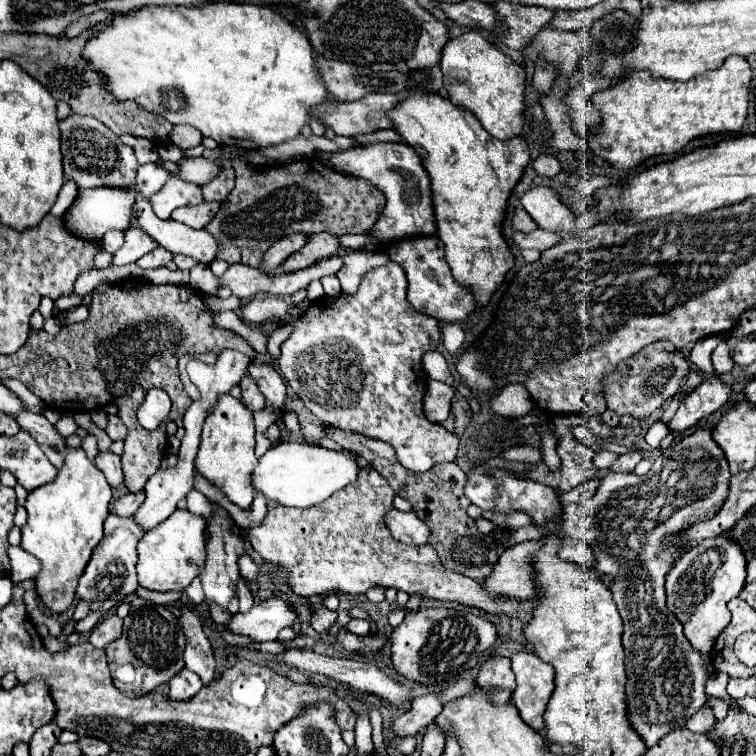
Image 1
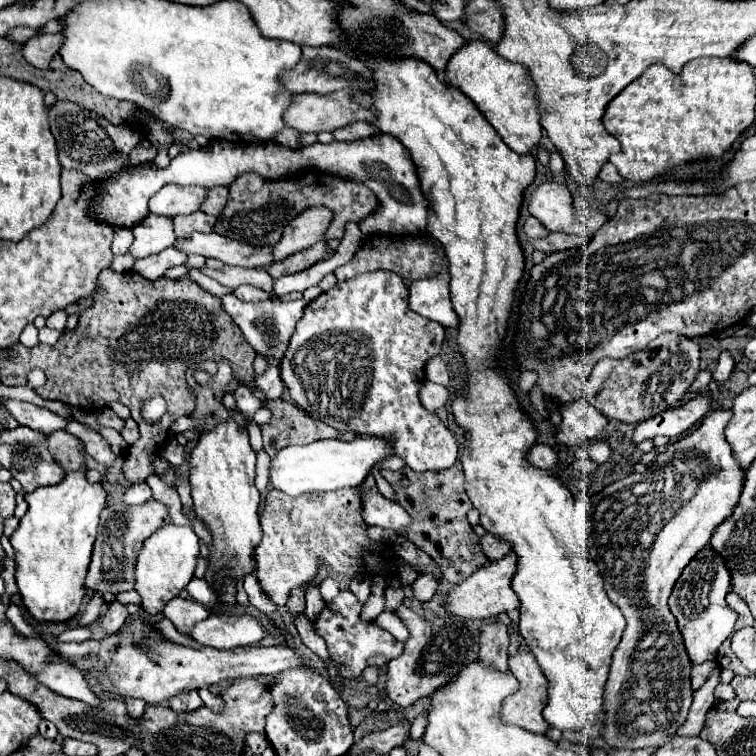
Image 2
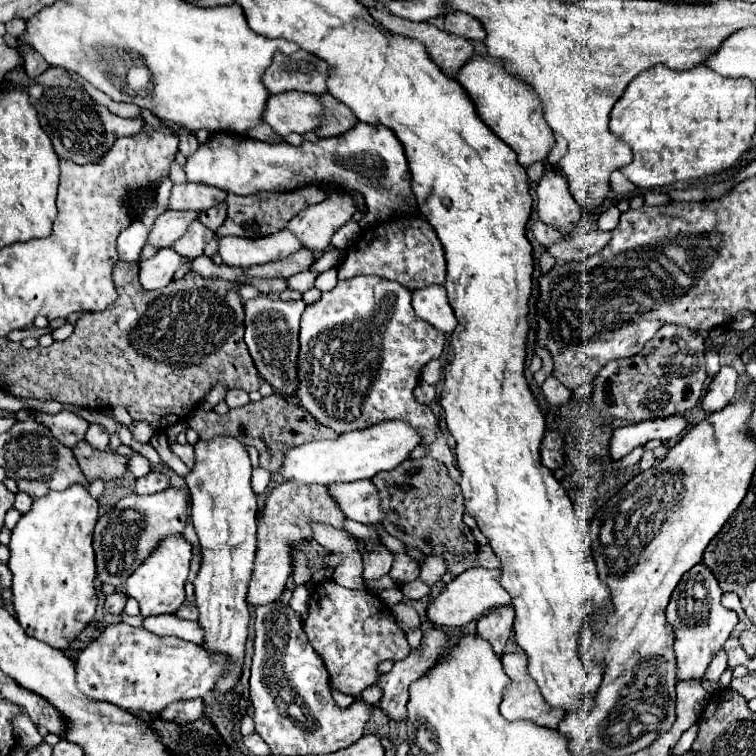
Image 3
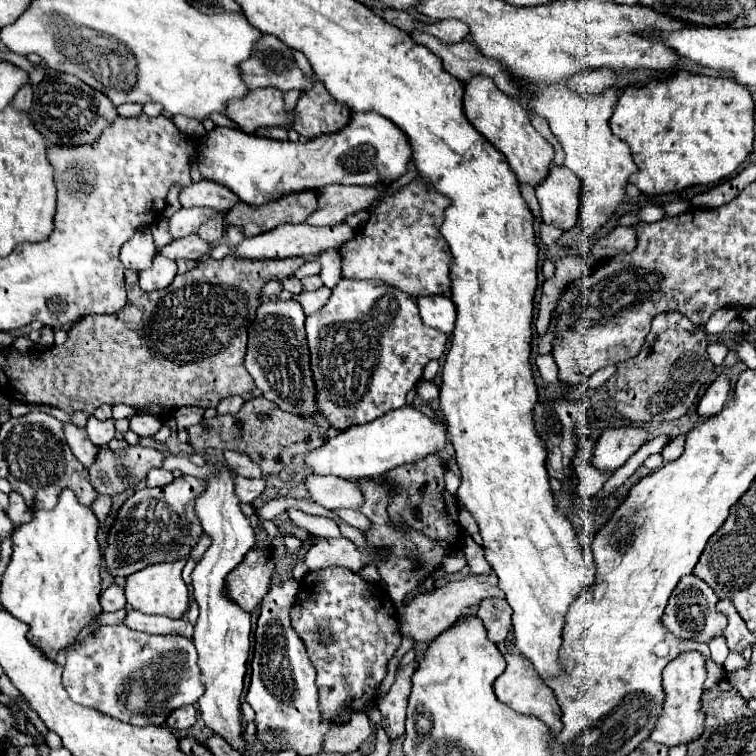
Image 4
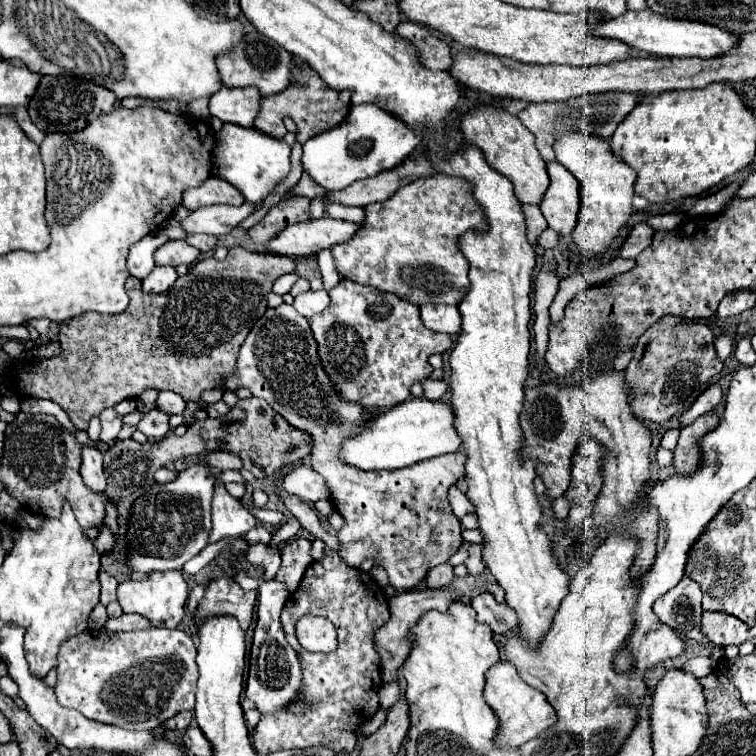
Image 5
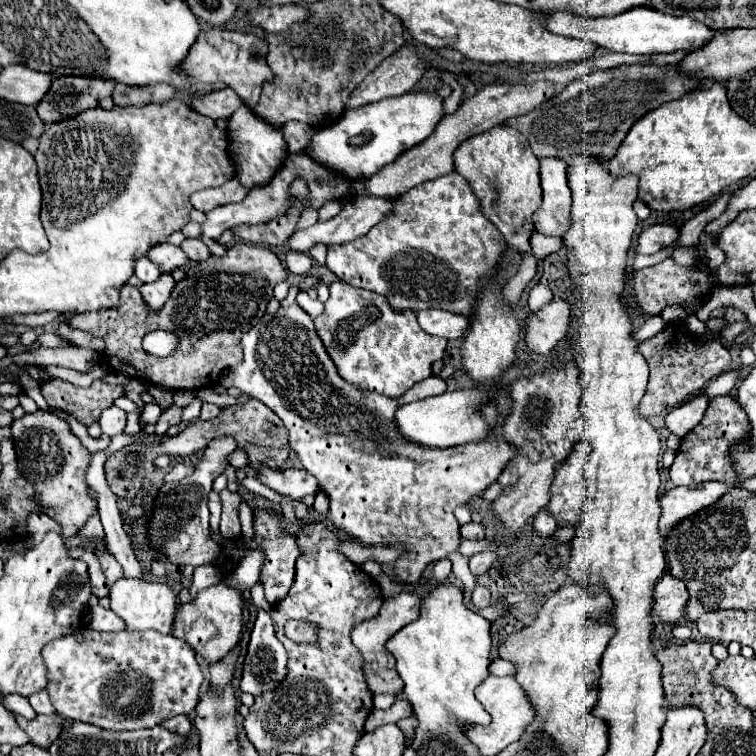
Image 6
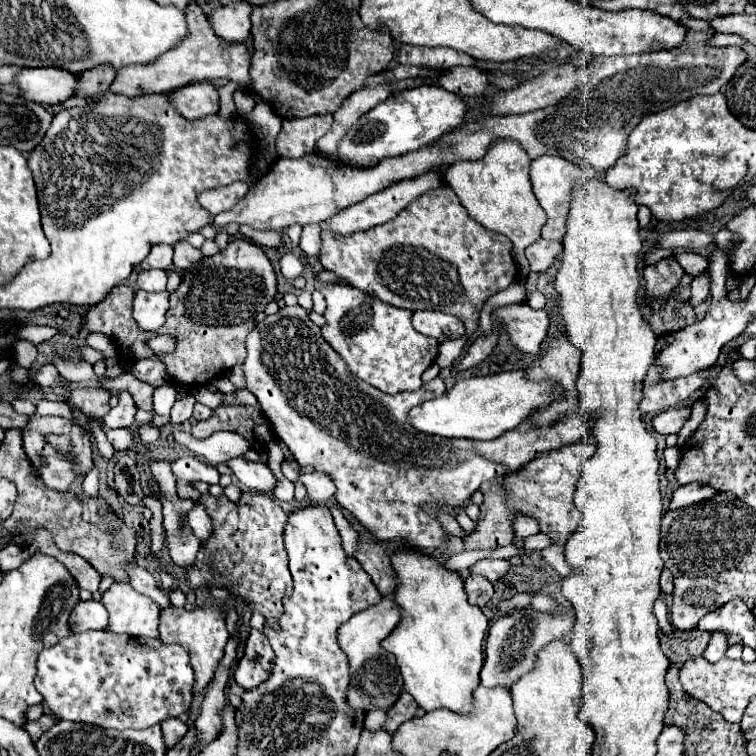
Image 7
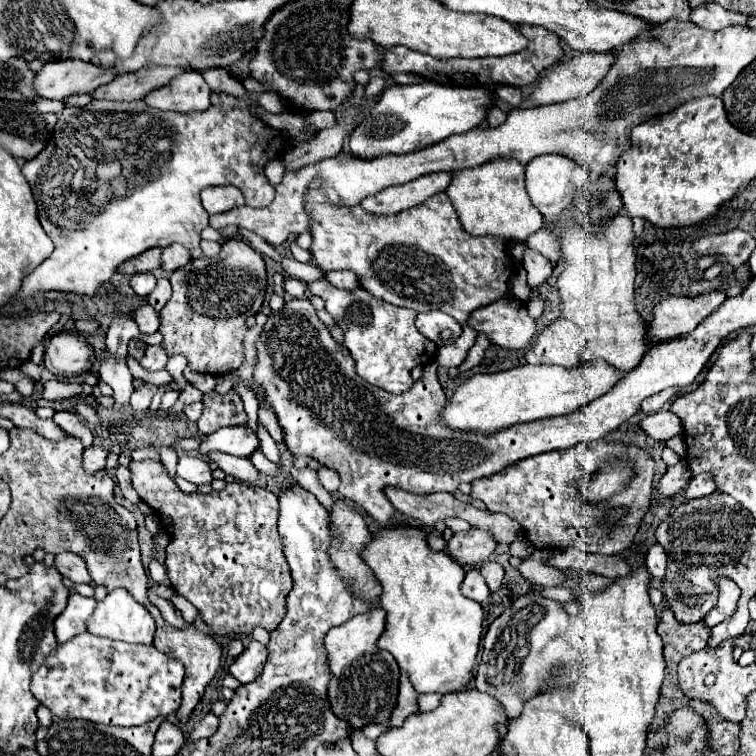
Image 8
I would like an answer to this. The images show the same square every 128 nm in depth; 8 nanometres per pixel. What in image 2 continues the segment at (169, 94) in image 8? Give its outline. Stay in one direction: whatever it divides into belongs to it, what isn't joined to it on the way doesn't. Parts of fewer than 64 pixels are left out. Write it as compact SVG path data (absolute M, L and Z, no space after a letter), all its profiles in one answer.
M332 92L330 96L294 94L290 108L284 112L288 128L298 132L334 132L350 122L372 122L374 114L350 100L348 92Z

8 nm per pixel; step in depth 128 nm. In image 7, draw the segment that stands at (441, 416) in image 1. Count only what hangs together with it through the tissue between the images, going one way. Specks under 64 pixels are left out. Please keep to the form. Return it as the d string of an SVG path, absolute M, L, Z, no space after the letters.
M284 306L276 314L266 316L246 338L248 358L242 364L246 374L246 388L258 398L262 410L272 422L276 436L288 446L300 466L314 466L318 472L326 472L336 484L336 502L348 510L358 522L378 540L402 540L420 548L436 548L448 544L448 534L442 530L436 518L420 512L418 504L444 502L448 506L462 506L482 482L490 482L498 476L520 470L536 456L558 450L568 444L576 444L590 436L588 418L580 412L572 412L566 420L558 420L554 428L522 428L510 430L494 440L442 440L442 436L420 434L408 422L410 408L434 400L446 392L442 378L426 382L420 390L404 394L382 394L374 386L354 378L346 368L346 362L324 340L320 328L310 320L310 312L302 306Z

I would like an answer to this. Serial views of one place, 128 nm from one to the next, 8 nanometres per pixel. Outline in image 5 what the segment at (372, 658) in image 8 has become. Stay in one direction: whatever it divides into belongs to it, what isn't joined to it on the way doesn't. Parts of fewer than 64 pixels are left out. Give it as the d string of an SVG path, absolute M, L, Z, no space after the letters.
M408 590L402 594L396 594L388 600L390 604L390 620L382 626L376 628L372 640L374 646L378 648L378 656L380 656L380 672L382 672L382 680L384 682L398 682L398 670L404 664L408 650L410 650L410 642L408 642L408 632L410 628L420 620L422 614L426 614L428 610L438 610L438 612L446 612L450 602L454 602L452 594L444 592L444 590Z

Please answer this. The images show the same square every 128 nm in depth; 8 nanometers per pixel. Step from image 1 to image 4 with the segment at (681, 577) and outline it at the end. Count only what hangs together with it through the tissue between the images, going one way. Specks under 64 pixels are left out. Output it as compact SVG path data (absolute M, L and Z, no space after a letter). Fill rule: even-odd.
M688 574L688 576L684 576L678 582L678 586L674 588L674 592L670 594L666 612L662 616L662 624L672 634L676 634L680 638L690 638L690 640L706 644L714 636L720 636L722 630L724 630L724 626L726 626L726 616L716 612L716 602L718 602L718 598L716 598L714 590L706 582L698 580L694 574ZM686 652L676 660L672 660L662 670L662 690L664 690L662 716L658 718L654 732L650 734L650 740L660 742L668 748L698 740L698 736L704 730L704 718L706 718L706 714L702 712L704 680L706 680L706 668L704 668L704 656L700 652Z

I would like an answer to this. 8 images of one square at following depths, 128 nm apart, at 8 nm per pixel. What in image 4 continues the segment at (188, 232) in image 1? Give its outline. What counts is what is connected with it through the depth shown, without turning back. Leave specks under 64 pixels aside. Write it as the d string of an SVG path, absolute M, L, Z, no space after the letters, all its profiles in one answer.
M282 224L270 232L264 232L254 238L246 238L232 252L240 258L266 260L266 258L290 258L290 256L316 256L328 248L340 248L350 240L350 226L336 224L334 228L312 228L308 224Z

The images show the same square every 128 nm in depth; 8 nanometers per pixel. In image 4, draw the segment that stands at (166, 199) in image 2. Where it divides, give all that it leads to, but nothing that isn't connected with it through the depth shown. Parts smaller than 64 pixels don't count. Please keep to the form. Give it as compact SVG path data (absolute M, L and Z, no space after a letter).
M200 180L180 190L180 202L184 208L192 206L208 206L218 212L228 212L240 198L226 186L212 182L212 180Z

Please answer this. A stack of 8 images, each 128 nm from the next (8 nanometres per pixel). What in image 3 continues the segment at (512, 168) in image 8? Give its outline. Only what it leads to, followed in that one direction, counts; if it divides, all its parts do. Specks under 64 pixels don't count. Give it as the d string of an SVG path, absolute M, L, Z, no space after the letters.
M474 56L460 68L456 80L466 88L480 120L516 152L518 164L528 168L530 164L544 162L548 158L550 150L554 148L554 136L550 126L542 118L540 100L526 84L508 74L502 64L496 64L496 60L488 56Z

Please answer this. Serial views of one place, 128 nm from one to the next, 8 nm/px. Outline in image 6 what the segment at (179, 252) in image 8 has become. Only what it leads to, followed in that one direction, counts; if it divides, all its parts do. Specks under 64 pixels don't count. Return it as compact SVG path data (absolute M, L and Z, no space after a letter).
M188 238L188 240L184 240L184 242L180 244L180 248L182 248L182 252L186 252L186 256L188 256L192 262L204 262L204 260L208 260L208 256L210 256L210 250L208 250L206 244L204 244L202 240L198 240L198 238Z

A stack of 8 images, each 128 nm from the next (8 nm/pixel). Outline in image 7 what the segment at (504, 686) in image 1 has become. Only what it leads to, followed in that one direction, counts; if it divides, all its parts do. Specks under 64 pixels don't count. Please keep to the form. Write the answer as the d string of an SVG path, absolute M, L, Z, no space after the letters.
M470 574L464 580L464 586L466 586L468 602L474 606L480 606L480 608L492 598L492 592L494 592L492 584L484 576L478 576L478 574Z

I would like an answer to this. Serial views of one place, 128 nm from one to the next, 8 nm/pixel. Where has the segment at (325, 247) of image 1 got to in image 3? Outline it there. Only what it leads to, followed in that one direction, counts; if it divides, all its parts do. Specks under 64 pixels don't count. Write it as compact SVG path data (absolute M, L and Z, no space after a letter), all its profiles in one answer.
M306 248L298 250L296 254L270 262L270 264L262 264L262 266L250 266L246 268L246 276L250 278L290 278L298 272L304 272L310 268L310 264L314 262L314 254Z

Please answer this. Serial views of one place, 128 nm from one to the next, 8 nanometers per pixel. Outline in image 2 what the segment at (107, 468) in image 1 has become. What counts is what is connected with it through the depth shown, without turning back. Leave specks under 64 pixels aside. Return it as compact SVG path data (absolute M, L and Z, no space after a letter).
M70 420L70 422L68 422L66 432L78 436L78 438L84 442L86 452L88 452L96 462L102 462L102 464L108 464L108 466L114 464L116 456L114 456L114 452L110 450L110 444L108 444L98 432L90 430L90 428L82 426L82 424L78 424L76 420Z

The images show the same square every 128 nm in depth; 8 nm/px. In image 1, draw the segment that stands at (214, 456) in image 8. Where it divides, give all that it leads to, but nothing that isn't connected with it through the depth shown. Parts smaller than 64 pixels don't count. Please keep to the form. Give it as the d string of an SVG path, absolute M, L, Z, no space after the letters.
M392 508L384 516L384 524L390 526L390 532L396 540L402 540L404 544L422 546L428 542L428 526L414 514L414 512L400 512Z

